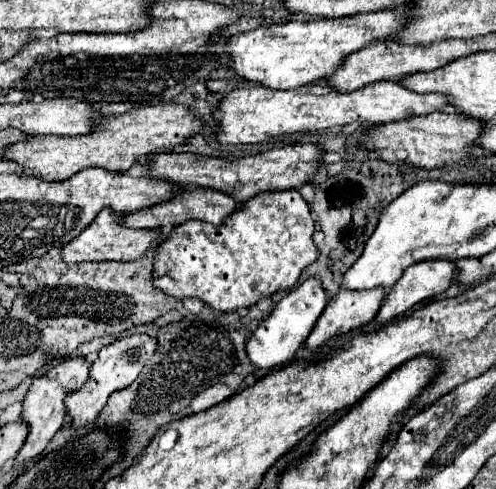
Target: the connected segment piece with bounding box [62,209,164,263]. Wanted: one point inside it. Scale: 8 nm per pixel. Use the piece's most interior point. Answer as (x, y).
(106, 239)

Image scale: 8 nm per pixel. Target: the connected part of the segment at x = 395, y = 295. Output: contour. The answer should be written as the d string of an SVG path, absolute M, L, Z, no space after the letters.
M422 261L422 265L410 265L410 269L406 269L402 275L402 281L398 281L398 285L386 293L374 321L388 323L416 303L444 293L452 285L452 277L452 261Z

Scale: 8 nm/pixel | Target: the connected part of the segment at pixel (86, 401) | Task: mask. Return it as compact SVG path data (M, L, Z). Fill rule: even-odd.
M128 335L128 337L114 341L112 345L102 347L96 361L90 367L86 385L80 391L66 397L66 415L70 417L70 425L74 429L94 425L102 407L106 405L108 397L114 391L120 391L120 389L126 389L128 385L132 385L136 381L138 373L142 371L144 363L154 355L154 351L156 351L156 339L152 339L148 335Z

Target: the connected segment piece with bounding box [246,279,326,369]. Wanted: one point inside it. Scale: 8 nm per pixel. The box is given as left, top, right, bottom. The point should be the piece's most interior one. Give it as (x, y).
(273, 344)

